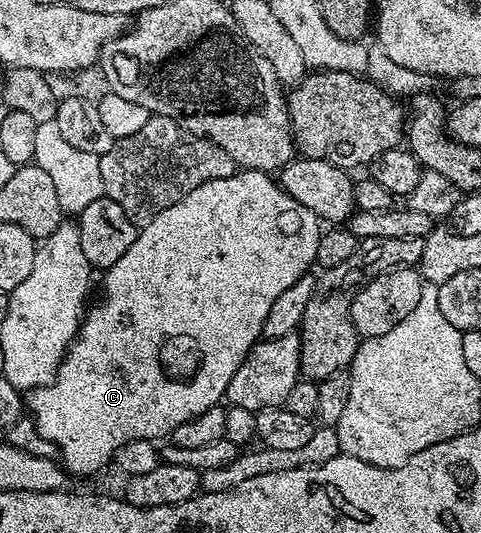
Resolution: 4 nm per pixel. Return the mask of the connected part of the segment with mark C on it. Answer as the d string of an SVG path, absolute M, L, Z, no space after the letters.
M247 169L237 170L235 175L222 177L218 181L206 181L206 185L198 185L194 193L186 193L182 201L170 205L170 209L162 209L162 213L158 213L147 225L139 228L134 245L130 245L130 249L126 249L126 253L103 272L104 288L100 291L100 300L87 308L80 330L56 370L56 378L46 387L35 388L26 399L27 410L28 407L32 410L29 412L31 418L36 420L38 433L56 444L58 459L65 472L69 476L92 475L95 471L102 470L107 463L111 464L116 452L130 441L160 441L163 435L165 438L169 432L178 429L182 421L190 421L190 417L206 413L206 409L217 402L216 395L225 396L230 377L234 377L246 353L261 338L266 313L270 313L270 305L274 305L278 296L285 289L290 289L290 285L294 285L298 277L313 270L321 234L321 220L317 219L314 213L310 213L306 205L294 201L294 197L288 194L271 174Z

